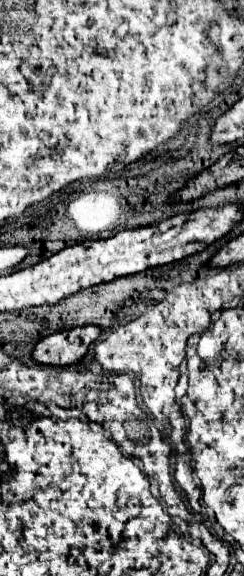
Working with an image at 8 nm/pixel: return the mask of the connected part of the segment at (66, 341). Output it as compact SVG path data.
M83 325L69 331L53 333L49 337L43 337L35 345L33 359L37 363L55 365L55 367L75 365L85 357L89 345L97 341L99 335L101 335L101 327L97 325Z

